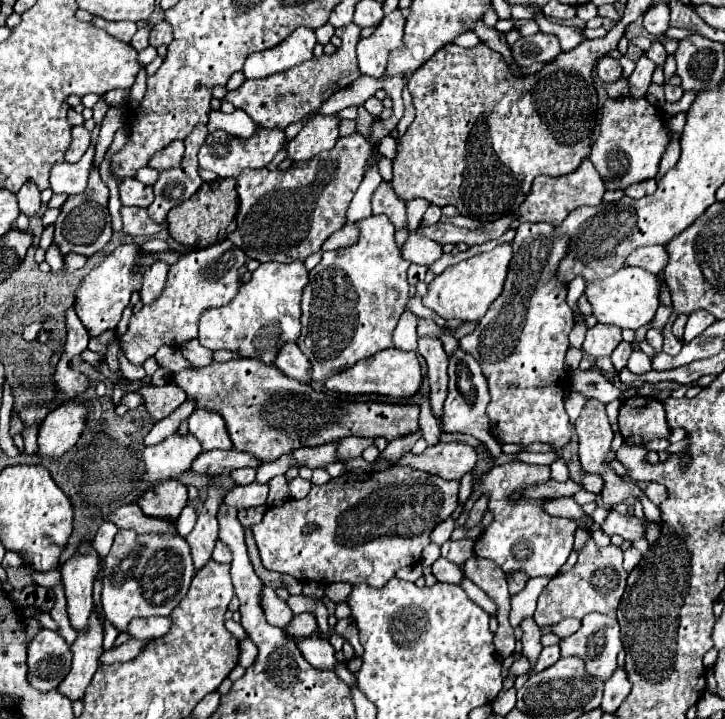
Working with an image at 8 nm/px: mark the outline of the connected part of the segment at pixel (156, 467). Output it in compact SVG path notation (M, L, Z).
M174 432L160 444L148 446L144 450L146 482L158 484L190 470L194 456L200 456L200 452L202 446L194 436L190 436L190 432L184 436L180 432Z

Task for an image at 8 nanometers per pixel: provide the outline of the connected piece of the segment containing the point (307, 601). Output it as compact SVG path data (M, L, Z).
M300 594L300 596L290 596L286 600L286 604L290 606L290 610L294 614L298 614L298 612L314 612L318 623L318 632L323 638L328 639L327 634L330 632L328 612L326 612L326 606L320 600L314 600L314 598L308 598L308 596Z

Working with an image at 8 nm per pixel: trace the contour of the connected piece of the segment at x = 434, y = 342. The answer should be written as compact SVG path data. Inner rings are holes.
M426 336L418 338L418 352L424 356L428 364L428 380L430 380L430 404L434 410L436 420L440 422L442 416L442 404L446 400L448 392L448 356L442 348L442 342L438 338Z

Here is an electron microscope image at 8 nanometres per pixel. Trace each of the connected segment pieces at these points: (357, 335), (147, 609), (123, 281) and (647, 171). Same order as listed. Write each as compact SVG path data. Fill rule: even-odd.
M370 216L358 222L360 238L350 248L340 248L334 252L324 252L322 262L310 270L310 282L302 296L302 332L296 340L298 348L310 360L312 376L310 384L322 386L326 378L350 368L358 360L364 360L380 350L392 348L392 332L400 320L408 302L410 285L406 280L406 270L410 262L400 256L394 242L394 226L386 216Z
M118 530L112 550L102 560L102 608L106 620L118 630L126 632L130 620L150 616L170 616L170 612L186 596L194 578L194 564L190 548L180 534L136 534L134 530Z
M124 244L124 246L118 246L112 254L108 254L100 266L96 266L90 274L82 278L82 282L76 286L76 292L74 292L74 298L76 298L74 310L90 336L100 336L106 330L116 328L116 324L120 322L122 310L130 302L132 290L140 290L142 286L144 268L150 266L154 260L156 258L152 254L144 254L138 244ZM136 264L140 264L140 272L132 274L132 268Z
M610 98L602 110L600 136L592 146L590 162L602 176L606 190L626 190L634 182L644 182L656 176L658 162L666 146L668 136L664 132L662 114L658 108L648 104L646 98Z

